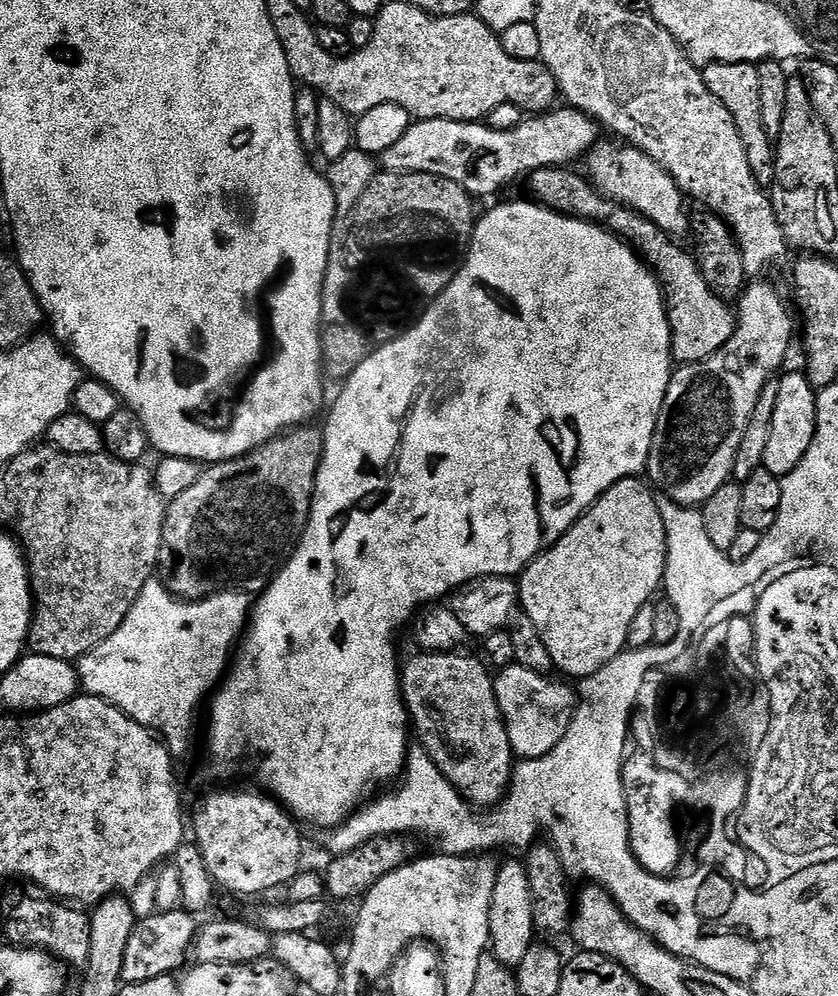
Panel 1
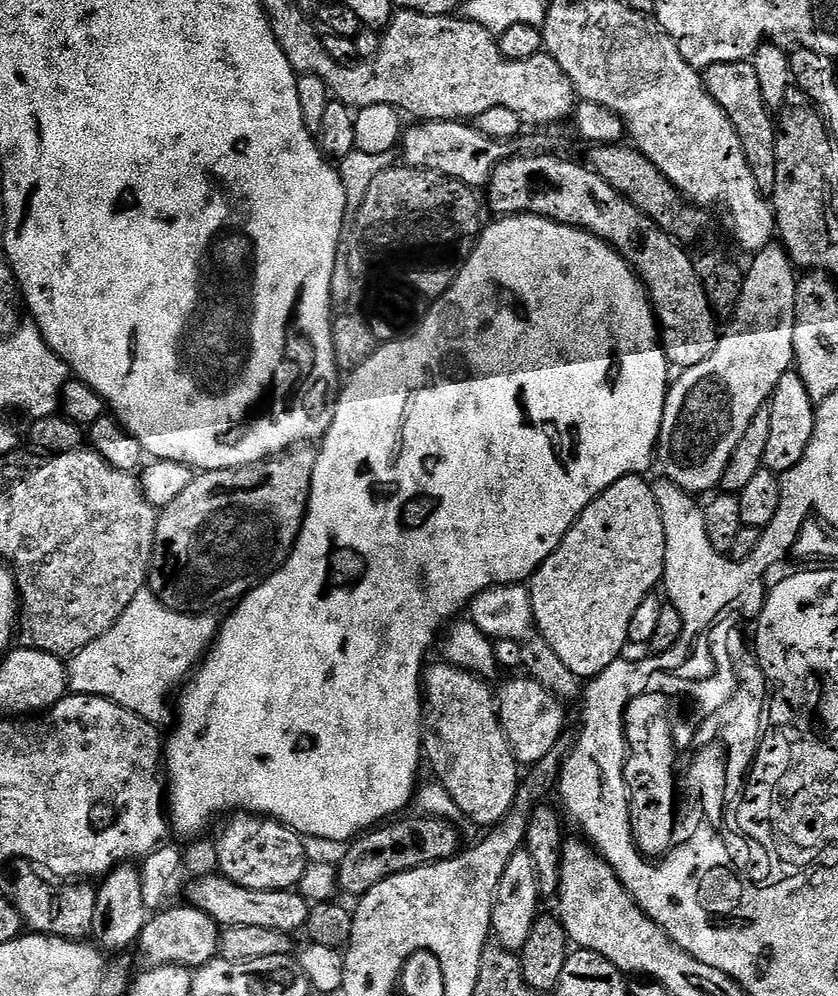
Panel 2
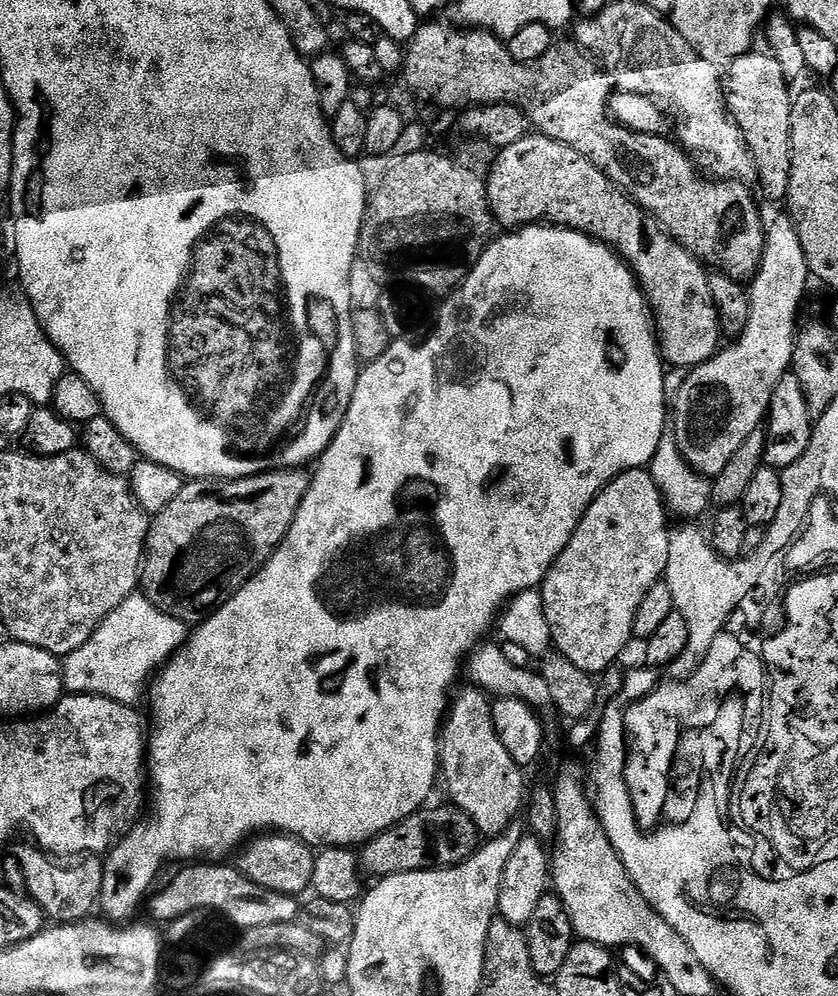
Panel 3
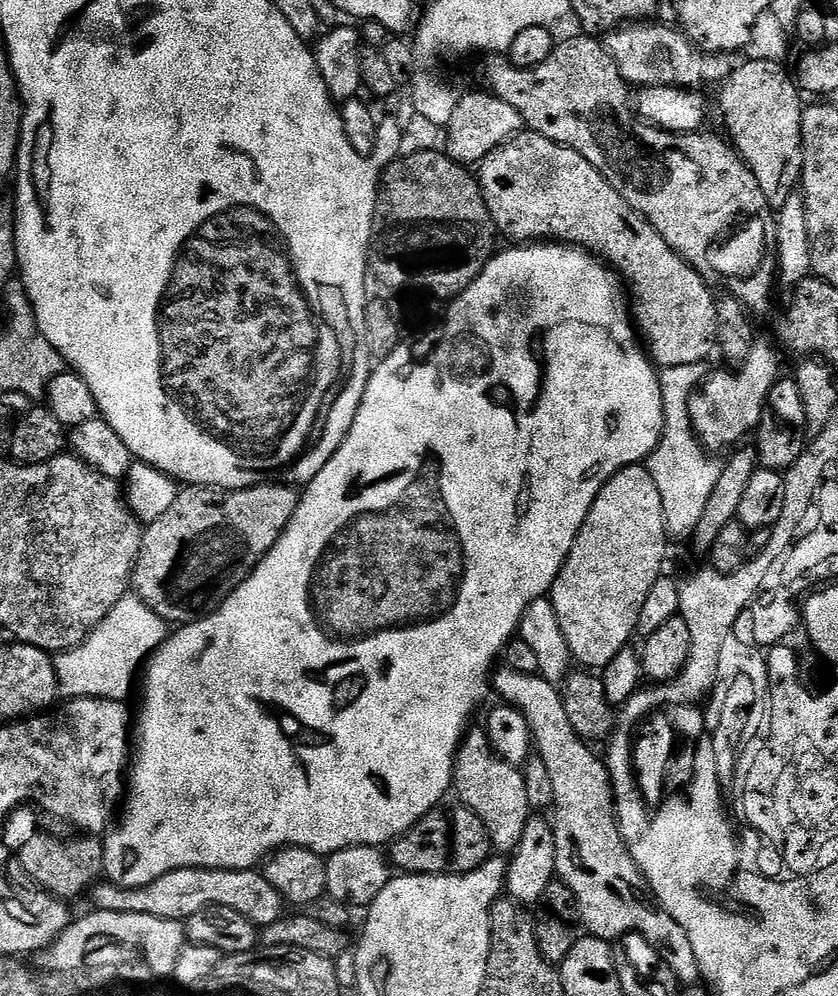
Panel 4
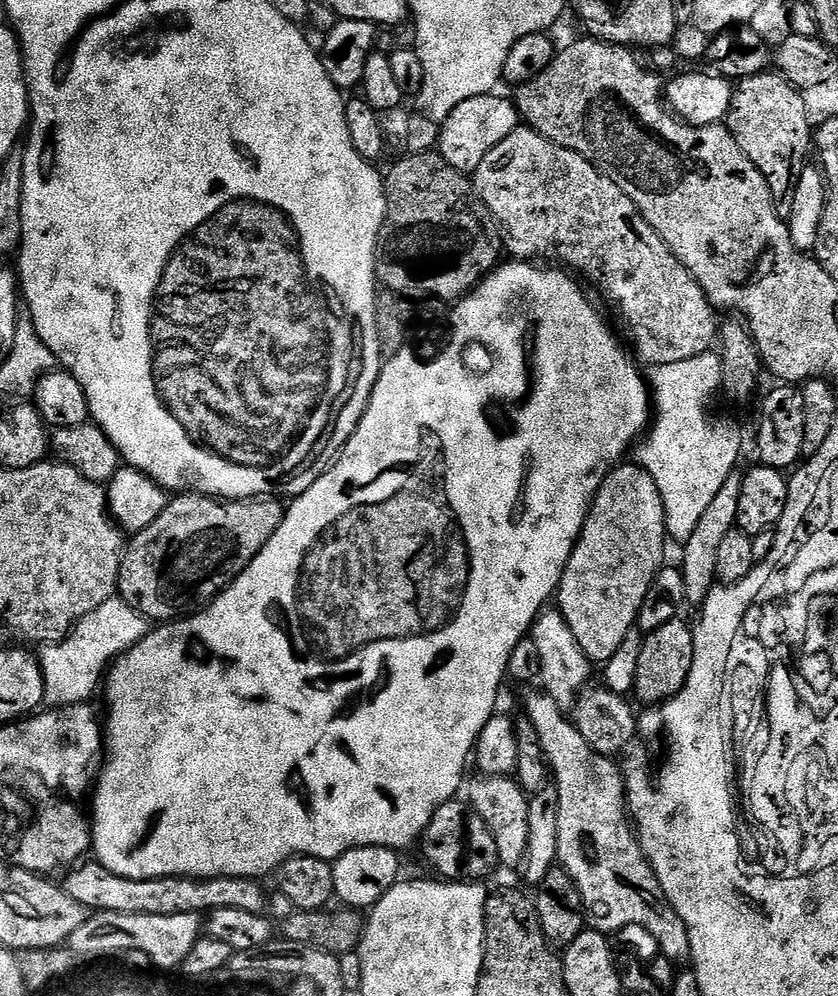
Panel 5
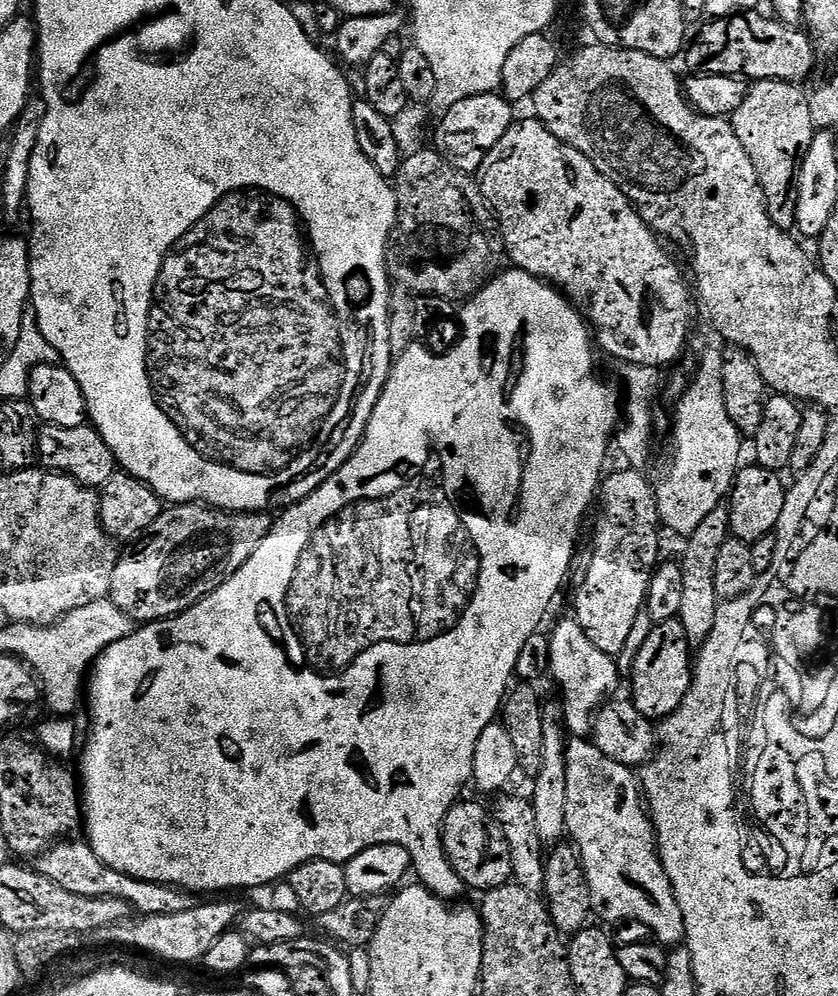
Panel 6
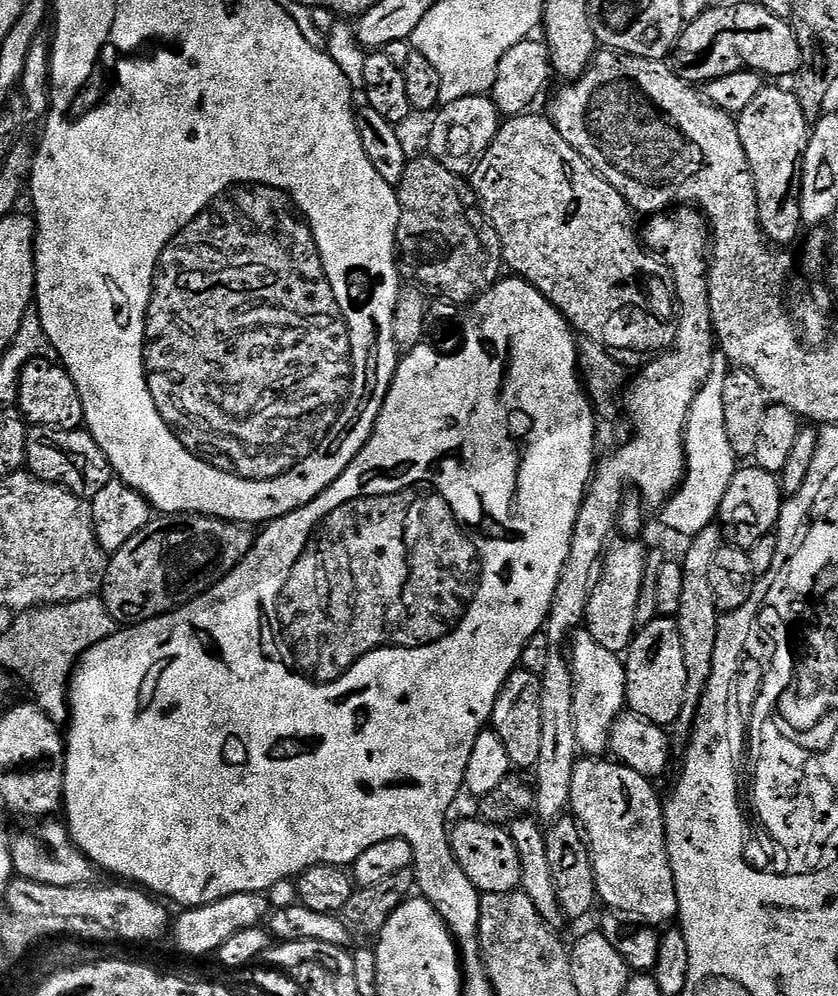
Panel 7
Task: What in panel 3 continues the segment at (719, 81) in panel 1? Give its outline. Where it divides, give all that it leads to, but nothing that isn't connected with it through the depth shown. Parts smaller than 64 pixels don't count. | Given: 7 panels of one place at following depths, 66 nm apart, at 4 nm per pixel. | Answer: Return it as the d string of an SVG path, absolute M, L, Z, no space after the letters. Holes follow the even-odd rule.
M759 50L739 56L724 70L724 76L722 72L720 80L724 107L746 142L748 152L752 156L755 175L760 175L760 188L768 200L787 201L792 165L790 114L794 96L793 93L787 92L788 86L784 82L786 70L771 54L764 53L763 56Z

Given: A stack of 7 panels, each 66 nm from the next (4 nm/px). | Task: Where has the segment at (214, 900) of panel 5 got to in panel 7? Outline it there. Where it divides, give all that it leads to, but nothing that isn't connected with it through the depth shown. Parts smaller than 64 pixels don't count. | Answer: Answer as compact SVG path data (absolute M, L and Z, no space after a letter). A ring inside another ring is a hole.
M44 818L32 836L11 837L12 870L21 880L42 882L42 886L82 886L97 879L98 869L78 845L72 841L67 823L56 818Z

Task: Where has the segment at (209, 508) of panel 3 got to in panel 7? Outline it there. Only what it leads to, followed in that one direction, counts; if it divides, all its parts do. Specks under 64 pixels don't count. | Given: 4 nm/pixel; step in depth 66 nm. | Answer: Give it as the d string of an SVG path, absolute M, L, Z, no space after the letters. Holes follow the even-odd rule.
M190 512L157 515L149 520L145 528L138 530L138 534L134 534L126 546L111 553L108 568L104 571L102 589L106 610L112 615L113 621L124 626L140 624L144 620L172 612L198 598L223 576L233 572L240 561L246 558L253 543L253 529L236 524L233 520L219 520L213 516L198 516Z

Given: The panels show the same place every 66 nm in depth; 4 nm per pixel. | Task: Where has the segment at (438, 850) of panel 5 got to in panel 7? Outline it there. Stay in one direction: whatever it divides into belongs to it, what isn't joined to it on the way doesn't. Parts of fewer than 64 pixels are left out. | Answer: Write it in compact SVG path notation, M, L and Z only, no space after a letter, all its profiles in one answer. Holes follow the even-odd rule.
M483 818L476 820L460 820L451 825L452 858L466 870L466 878L474 882L481 894L506 894L520 888L522 878L522 858L518 854L518 846L514 846L514 838L507 827L489 824Z

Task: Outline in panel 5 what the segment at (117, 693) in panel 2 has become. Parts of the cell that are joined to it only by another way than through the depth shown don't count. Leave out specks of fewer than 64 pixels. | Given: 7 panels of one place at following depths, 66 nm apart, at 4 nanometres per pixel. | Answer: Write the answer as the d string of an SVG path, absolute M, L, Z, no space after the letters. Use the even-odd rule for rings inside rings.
M113 598L102 602L98 610L90 610L90 614L83 616L63 640L39 649L38 659L44 675L44 704L48 708L65 708L91 701L110 665L129 652L149 631L149 621L125 600Z

